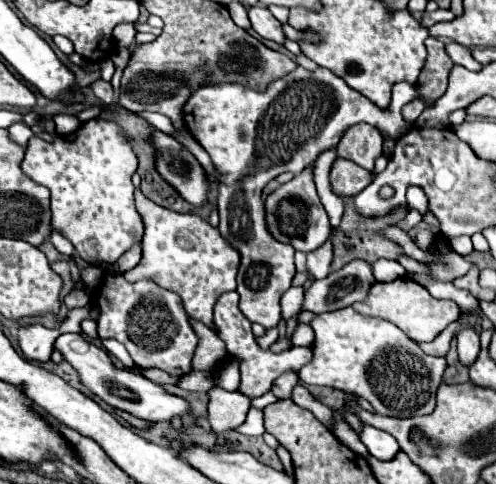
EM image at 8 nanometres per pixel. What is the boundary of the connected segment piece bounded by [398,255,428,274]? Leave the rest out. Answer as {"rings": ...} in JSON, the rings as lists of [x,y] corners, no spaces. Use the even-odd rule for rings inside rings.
{"rings":[[[401,255],[398,261],[402,264],[407,272],[419,274],[428,273],[428,268],[425,264],[419,263],[407,255]]]}

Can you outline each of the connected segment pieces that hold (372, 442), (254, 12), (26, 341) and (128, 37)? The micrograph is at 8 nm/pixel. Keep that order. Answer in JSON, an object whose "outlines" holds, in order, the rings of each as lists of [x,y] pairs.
{"outlines":[[[[364,423],[364,427],[360,429],[358,437],[360,437],[360,441],[366,445],[368,453],[374,455],[376,459],[392,459],[392,457],[400,451],[396,439],[394,439],[390,433],[380,431],[380,429],[376,429],[376,427],[370,427],[370,425],[366,425],[366,423]]],[[[250,7],[248,9],[248,17],[250,17],[250,23],[252,23],[252,29],[264,37],[264,39],[270,39],[270,41],[276,41],[276,43],[284,43],[284,33],[282,33],[282,25],[280,21],[266,9],[266,7]]],[[[40,323],[20,327],[18,329],[18,345],[20,345],[22,353],[26,355],[26,359],[44,363],[44,361],[50,361],[50,355],[54,351],[54,341],[62,333],[64,333],[62,325],[56,329],[46,329]]],[[[122,23],[114,29],[114,39],[120,47],[132,47],[132,41],[134,41],[134,35],[136,35],[136,29],[134,29],[134,23]]]]}

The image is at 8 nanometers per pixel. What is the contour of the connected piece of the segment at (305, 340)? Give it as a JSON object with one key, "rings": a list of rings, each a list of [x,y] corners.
{"rings":[[[300,323],[296,327],[296,331],[294,331],[291,341],[294,345],[306,345],[306,347],[310,347],[312,341],[314,341],[314,331],[310,329],[309,324]]]}

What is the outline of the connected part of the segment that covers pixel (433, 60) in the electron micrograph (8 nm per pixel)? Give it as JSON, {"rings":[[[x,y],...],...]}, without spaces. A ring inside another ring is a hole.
{"rings":[[[428,37],[426,49],[428,49],[428,59],[426,59],[426,65],[420,73],[416,87],[418,87],[418,91],[422,91],[422,95],[426,95],[426,99],[438,99],[440,95],[446,93],[448,75],[450,75],[454,63],[448,57],[444,43],[440,39]]]}

